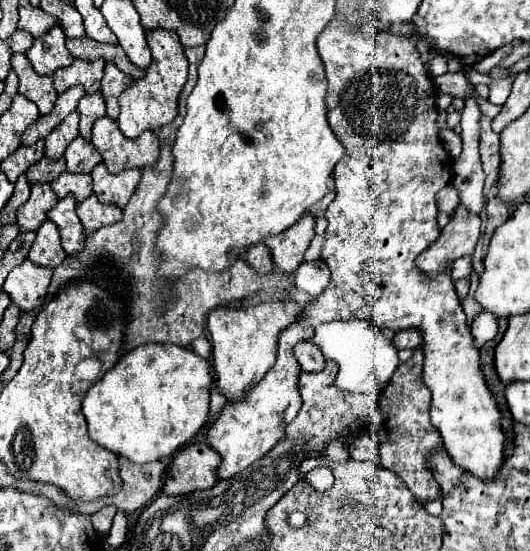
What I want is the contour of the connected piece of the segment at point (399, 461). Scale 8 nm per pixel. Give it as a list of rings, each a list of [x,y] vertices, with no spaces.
[[[417,349],[407,363],[401,363],[401,367],[395,371],[393,379],[381,393],[379,409],[373,413],[373,423],[377,427],[375,437],[379,443],[381,463],[389,471],[395,471],[407,483],[407,487],[413,491],[421,505],[425,505],[427,499],[439,495],[439,483],[435,483],[425,463],[431,451],[443,447],[439,431],[429,421],[429,407],[431,391],[423,383],[423,353],[421,349]]]

